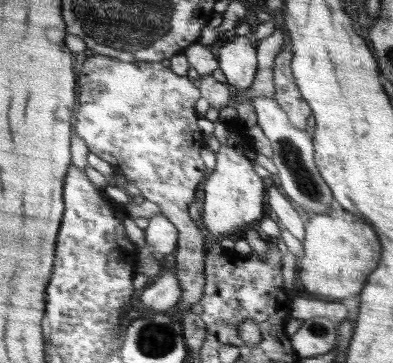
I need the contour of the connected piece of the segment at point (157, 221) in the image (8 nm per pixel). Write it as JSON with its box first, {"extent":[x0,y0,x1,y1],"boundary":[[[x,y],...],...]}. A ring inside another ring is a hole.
{"extent":[144,213,178,255],"boundary":[[[161,213],[149,218],[149,227],[144,230],[147,247],[164,255],[175,251],[178,244],[177,229]]]}

